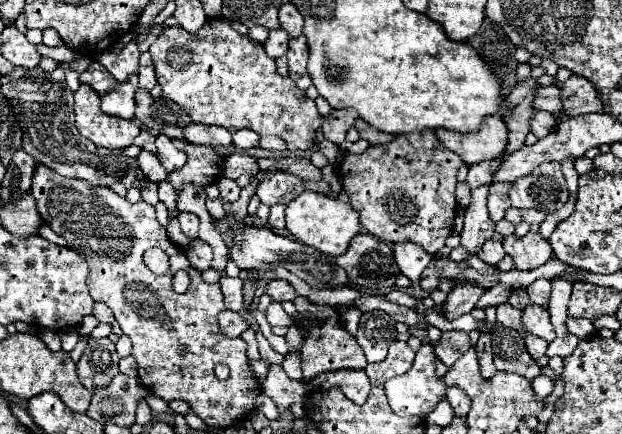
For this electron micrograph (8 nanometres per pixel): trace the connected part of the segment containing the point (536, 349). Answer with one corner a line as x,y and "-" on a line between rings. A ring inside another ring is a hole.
527,334
525,336
525,344
527,344
527,350
529,350
529,354
531,354
531,358
541,358
541,356
545,356
545,350
547,350
547,342
543,340
543,338
537,338
537,336
533,336
533,334

